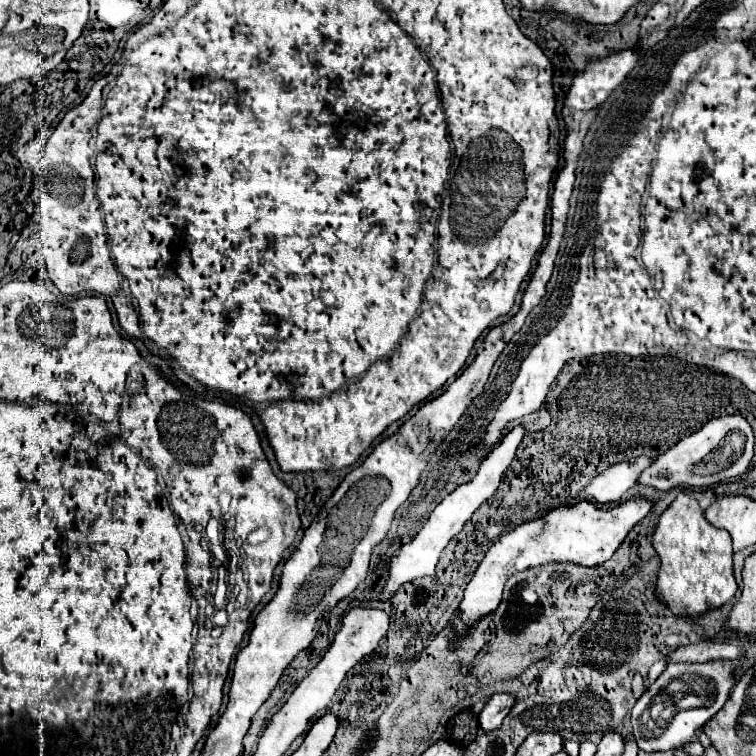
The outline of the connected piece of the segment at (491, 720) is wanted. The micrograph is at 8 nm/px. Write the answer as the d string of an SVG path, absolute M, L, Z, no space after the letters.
M495 693L491 695L491 699L485 703L483 711L479 713L479 725L483 731L493 731L497 729L503 719L507 717L507 713L511 711L515 703L515 695L509 693Z

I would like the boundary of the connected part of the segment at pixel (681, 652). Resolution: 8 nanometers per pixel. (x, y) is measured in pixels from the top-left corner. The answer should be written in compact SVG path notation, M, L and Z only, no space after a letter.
M701 641L697 645L679 647L671 653L669 661L709 661L709 659L737 659L741 653L737 643L717 643Z

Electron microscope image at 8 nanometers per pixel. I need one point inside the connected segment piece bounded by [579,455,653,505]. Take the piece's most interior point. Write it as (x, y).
(608, 487)

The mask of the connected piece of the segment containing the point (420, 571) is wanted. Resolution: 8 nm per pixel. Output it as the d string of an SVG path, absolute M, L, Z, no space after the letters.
M517 425L511 433L507 433L503 437L503 441L499 443L499 447L495 447L481 463L479 467L479 473L467 483L467 485L459 485L453 493L449 493L431 513L431 517L425 521L423 529L415 535L413 541L409 541L407 545L403 545L389 561L389 577L387 577L387 583L379 595L379 601L389 601L403 583L409 583L409 581L415 581L419 577L427 577L429 573L435 573L435 565L437 565L437 559L439 559L439 553L445 549L445 545L463 529L463 525L471 519L471 515L479 509L479 505L483 501L487 501L499 487L499 481L501 481L501 475L507 471L507 467L511 465L513 457L515 457L515 451L521 443L525 435L525 429L523 425Z

